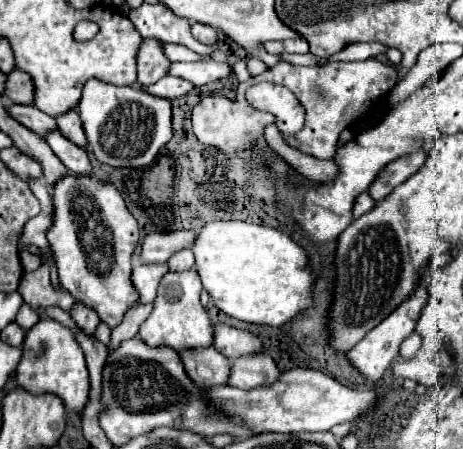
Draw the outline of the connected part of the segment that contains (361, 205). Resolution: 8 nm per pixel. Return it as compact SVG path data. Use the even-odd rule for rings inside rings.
M366 192L366 194L360 194L358 198L356 198L356 202L354 202L354 208L352 208L352 214L354 214L354 218L360 218L362 214L366 214L368 210L372 210L376 206L376 202L370 198L370 194Z

